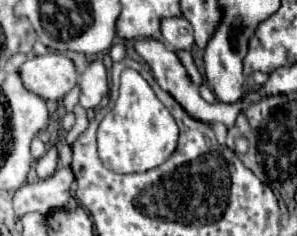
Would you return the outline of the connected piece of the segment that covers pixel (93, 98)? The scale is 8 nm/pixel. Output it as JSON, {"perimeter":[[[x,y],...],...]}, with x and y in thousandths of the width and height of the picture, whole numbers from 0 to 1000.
{"perimeter":[[[313,254],[293,297],[266,331],[266,441],[279,458],[327,458],[347,415],[367,398],[367,339],[360,339],[360,297],[340,254]]]}

